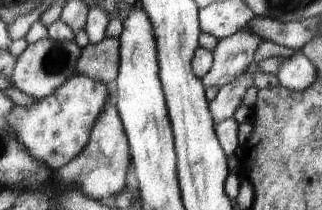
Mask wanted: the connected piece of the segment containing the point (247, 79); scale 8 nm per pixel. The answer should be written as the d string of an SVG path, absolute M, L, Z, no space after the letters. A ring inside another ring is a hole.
M242 74L237 81L218 90L218 95L209 103L210 114L213 114L214 126L234 118L234 112L241 106L246 90L253 87L255 74Z

